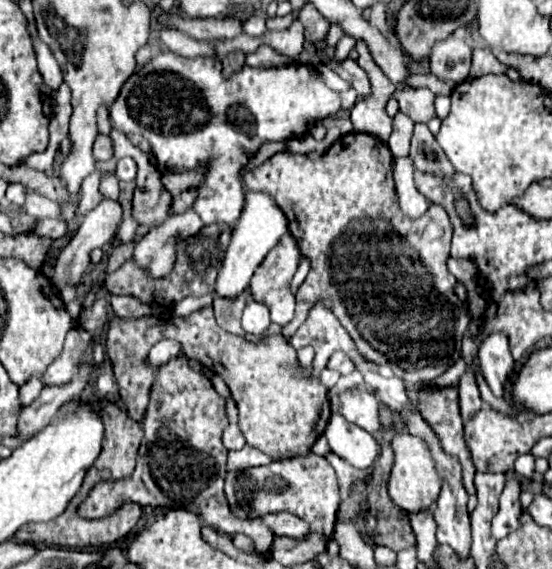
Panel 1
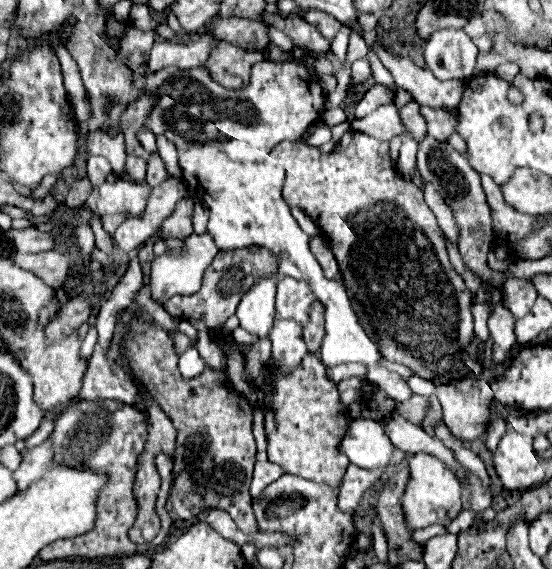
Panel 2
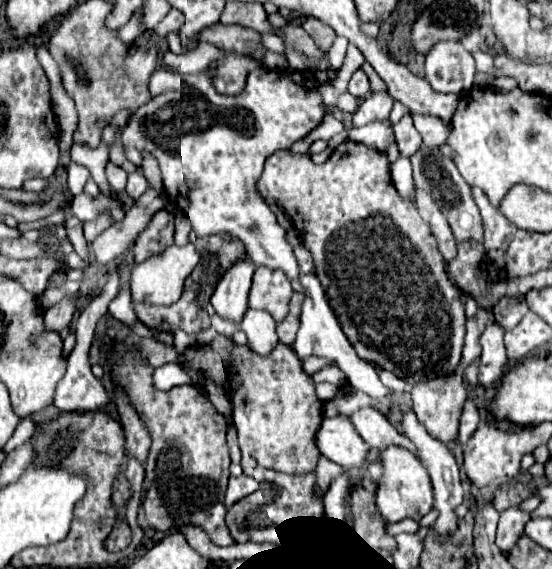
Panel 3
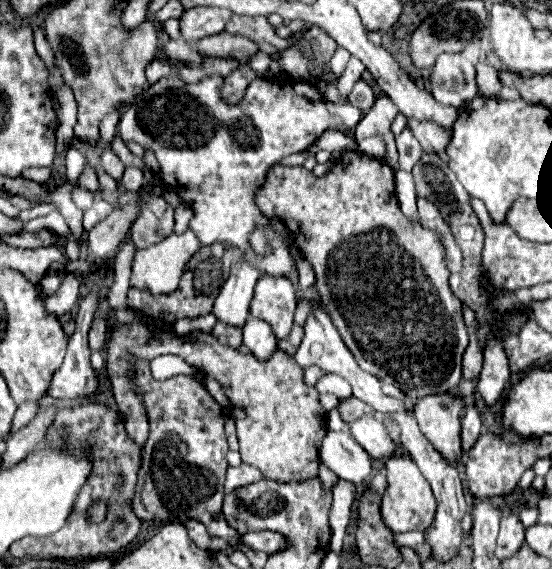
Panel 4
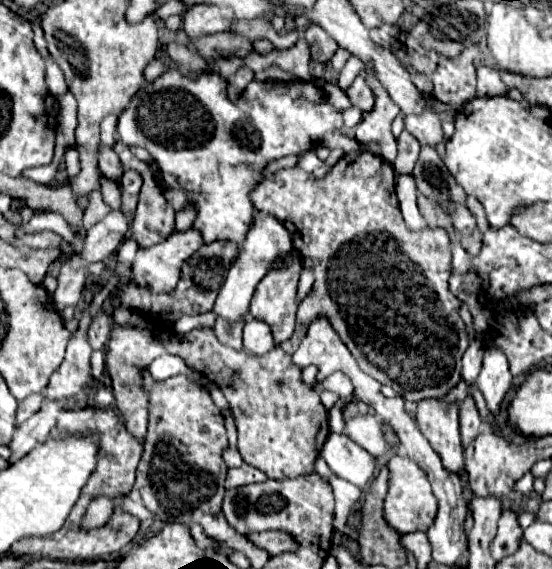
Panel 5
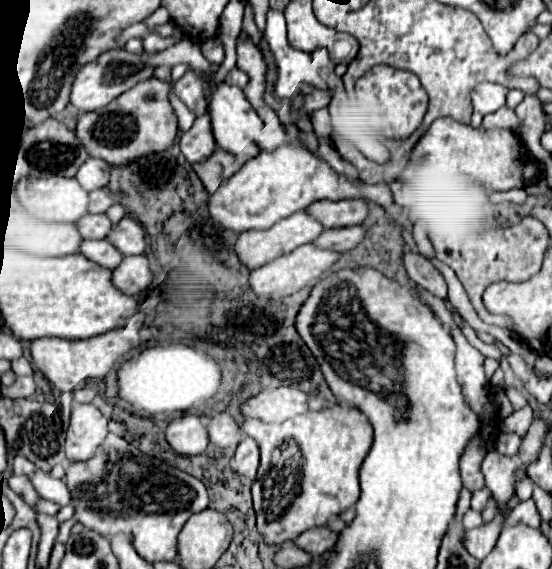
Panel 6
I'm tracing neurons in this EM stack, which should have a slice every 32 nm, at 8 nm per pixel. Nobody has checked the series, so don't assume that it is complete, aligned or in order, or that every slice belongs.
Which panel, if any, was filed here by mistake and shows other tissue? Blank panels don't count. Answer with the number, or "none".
6

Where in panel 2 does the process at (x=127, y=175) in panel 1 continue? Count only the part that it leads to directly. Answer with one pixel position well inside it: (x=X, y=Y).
(x=156, y=172)

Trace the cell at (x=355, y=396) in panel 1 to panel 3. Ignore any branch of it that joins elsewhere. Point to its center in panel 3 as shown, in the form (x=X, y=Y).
(x=376, y=430)

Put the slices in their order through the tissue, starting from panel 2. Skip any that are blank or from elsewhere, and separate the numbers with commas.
2, 3, 4, 5, 1

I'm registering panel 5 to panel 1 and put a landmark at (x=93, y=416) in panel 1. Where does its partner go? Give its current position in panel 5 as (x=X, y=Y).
(x=92, y=430)

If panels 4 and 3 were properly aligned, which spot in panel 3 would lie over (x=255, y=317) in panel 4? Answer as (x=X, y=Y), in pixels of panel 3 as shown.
(x=253, y=306)

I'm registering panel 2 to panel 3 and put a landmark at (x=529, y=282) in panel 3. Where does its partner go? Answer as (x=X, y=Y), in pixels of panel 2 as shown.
(x=537, y=267)

